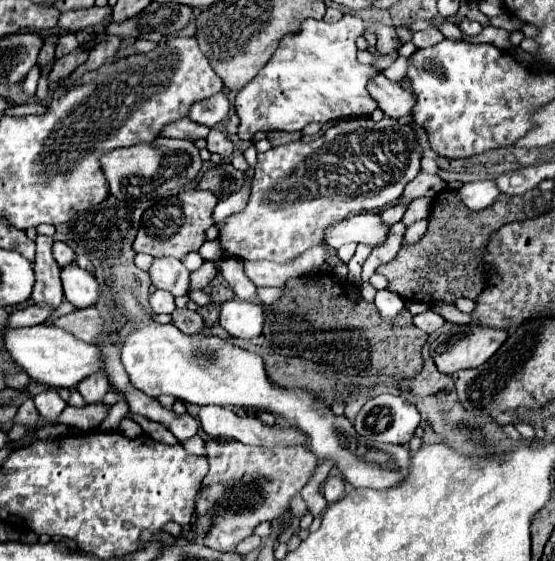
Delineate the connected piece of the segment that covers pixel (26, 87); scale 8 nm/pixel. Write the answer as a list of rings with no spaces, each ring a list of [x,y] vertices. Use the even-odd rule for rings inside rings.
[[[35,65],[33,73],[29,73],[27,81],[23,83],[23,93],[25,93],[27,97],[33,97],[33,95],[35,95],[35,89],[37,89],[37,81],[39,81],[39,67]]]

